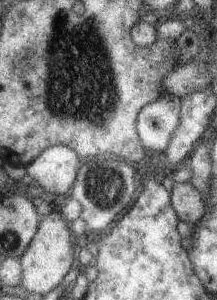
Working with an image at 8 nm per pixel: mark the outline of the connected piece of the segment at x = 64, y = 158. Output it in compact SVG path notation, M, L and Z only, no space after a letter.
M55 145L25 168L40 186L51 194L68 196L72 192L83 163L80 154L67 145Z

